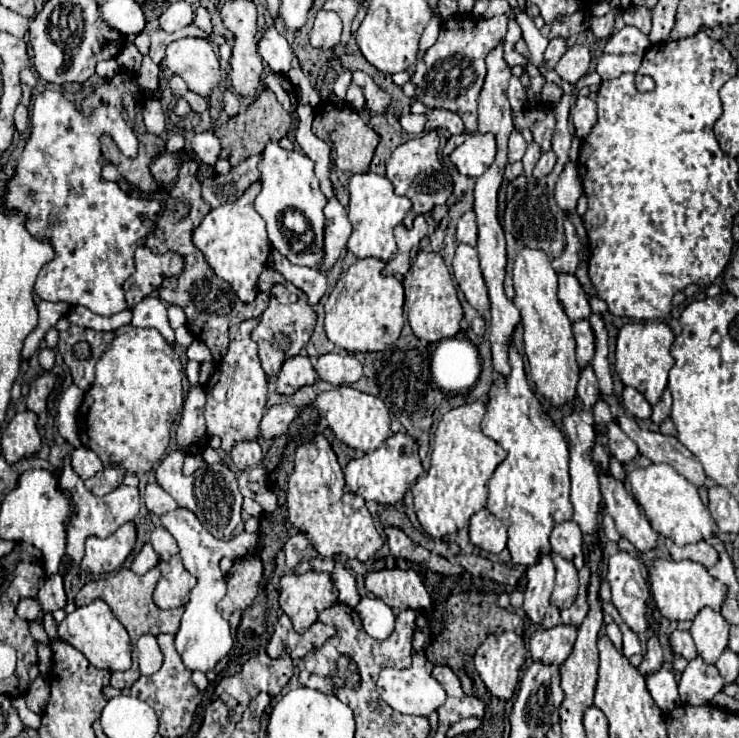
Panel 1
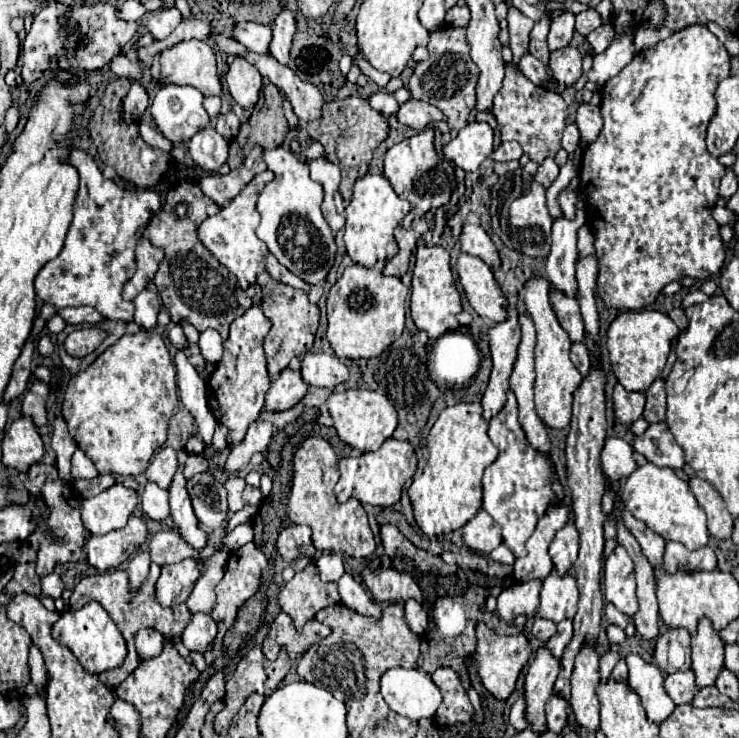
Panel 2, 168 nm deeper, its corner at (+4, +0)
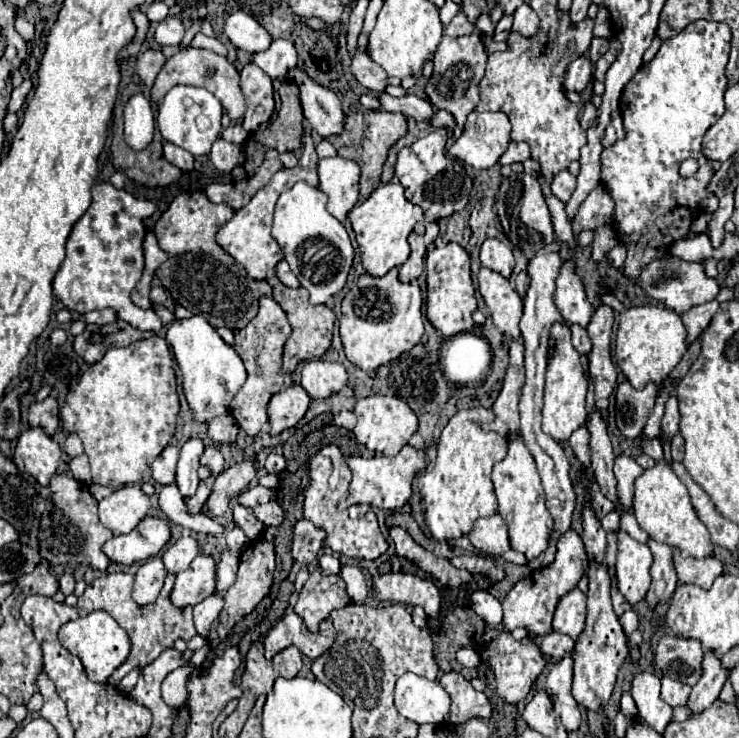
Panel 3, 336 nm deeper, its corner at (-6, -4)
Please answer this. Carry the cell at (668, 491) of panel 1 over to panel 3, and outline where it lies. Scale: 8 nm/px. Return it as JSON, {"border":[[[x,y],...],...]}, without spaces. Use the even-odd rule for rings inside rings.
{"border":[[[659,461],[655,467],[647,469],[641,477],[635,479],[633,511],[641,529],[645,529],[651,539],[667,543],[671,547],[679,547],[683,557],[703,559],[713,555],[709,531],[707,527],[703,527],[703,523],[699,523],[699,517],[695,515],[685,483],[675,475],[671,465],[667,465],[665,461]]]}

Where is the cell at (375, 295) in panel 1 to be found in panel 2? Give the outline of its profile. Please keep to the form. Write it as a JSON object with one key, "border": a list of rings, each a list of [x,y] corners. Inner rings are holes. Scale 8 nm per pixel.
{"border":[[[381,261],[373,269],[351,265],[327,295],[327,339],[339,359],[379,357],[405,329],[405,301],[409,289],[399,277],[385,277],[383,267],[385,263]]]}

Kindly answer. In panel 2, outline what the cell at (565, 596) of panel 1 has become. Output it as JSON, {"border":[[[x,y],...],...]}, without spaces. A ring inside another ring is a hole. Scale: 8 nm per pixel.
{"border":[[[551,571],[549,577],[543,579],[541,605],[537,615],[553,623],[561,623],[563,619],[573,619],[573,615],[577,613],[577,601],[579,601],[579,591],[575,577],[571,575],[559,577],[555,571]]]}

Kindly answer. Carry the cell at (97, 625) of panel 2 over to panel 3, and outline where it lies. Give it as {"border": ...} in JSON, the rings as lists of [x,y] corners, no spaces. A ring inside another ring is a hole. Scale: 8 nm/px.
{"border":[[[103,609],[65,623],[59,631],[59,641],[63,643],[63,647],[69,653],[73,653],[81,659],[81,663],[87,671],[87,677],[97,683],[105,683],[111,677],[111,673],[127,661],[127,655],[131,653],[131,641],[127,637],[125,629]]]}

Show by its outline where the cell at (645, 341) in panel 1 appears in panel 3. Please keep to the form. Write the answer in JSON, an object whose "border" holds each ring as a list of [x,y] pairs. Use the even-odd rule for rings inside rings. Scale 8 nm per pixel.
{"border":[[[655,305],[625,309],[617,329],[615,361],[635,389],[643,389],[647,383],[661,383],[687,351],[685,337],[687,331],[681,323],[681,317],[673,309]]]}

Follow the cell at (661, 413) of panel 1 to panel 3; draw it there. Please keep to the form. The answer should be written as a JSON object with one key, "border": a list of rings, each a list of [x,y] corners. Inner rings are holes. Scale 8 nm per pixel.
{"border":[[[709,301],[709,303],[695,305],[695,307],[691,307],[689,311],[685,311],[681,315],[683,325],[687,329],[687,345],[691,345],[691,343],[697,341],[697,337],[709,325],[709,321],[711,321],[711,317],[715,315],[717,309],[719,309],[719,303],[717,301]]]}

